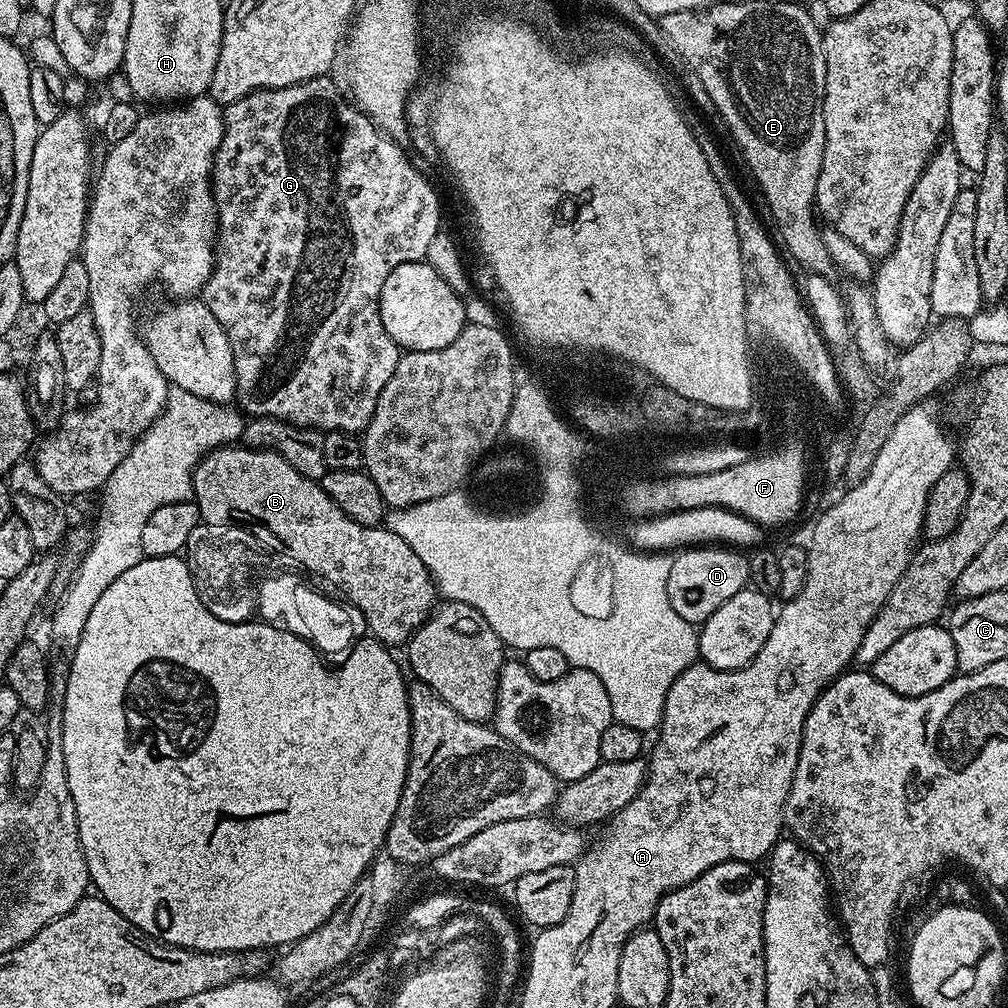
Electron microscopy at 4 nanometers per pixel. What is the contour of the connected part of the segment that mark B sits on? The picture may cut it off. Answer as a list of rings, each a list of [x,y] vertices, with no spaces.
[[[225,446],[209,452],[201,460],[196,471],[192,473],[192,496],[200,511],[200,519],[212,528],[228,528],[231,524],[245,524],[251,535],[264,536],[264,540],[272,540],[276,548],[288,548],[296,560],[304,560],[308,568],[316,568],[316,572],[324,572],[324,576],[332,576],[344,592],[348,592],[348,600],[354,602],[357,613],[368,623],[373,637],[385,646],[392,644],[407,645],[408,639],[424,625],[438,603],[438,589],[432,575],[422,566],[422,558],[398,538],[390,529],[377,526],[362,526],[354,522],[320,488],[317,481],[306,478],[286,462],[277,452],[268,452],[264,448],[247,446]]]

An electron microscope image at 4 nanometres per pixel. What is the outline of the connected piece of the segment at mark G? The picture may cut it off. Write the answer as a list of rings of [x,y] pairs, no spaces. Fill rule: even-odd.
[[[328,76],[285,88],[264,88],[260,92],[251,92],[238,98],[238,102],[227,105],[223,114],[224,137],[212,159],[212,197],[216,200],[214,263],[210,278],[202,289],[202,299],[210,314],[222,322],[226,338],[230,338],[236,375],[235,403],[241,404],[239,407],[252,418],[273,416],[323,433],[363,433],[402,355],[400,347],[392,341],[390,334],[386,334],[386,326],[382,326],[382,286],[386,278],[390,278],[390,270],[406,262],[423,261],[427,257],[430,241],[434,234],[442,230],[440,196],[432,189],[431,182],[408,161],[405,149],[389,140],[368,116],[349,104],[336,91],[334,82]]]

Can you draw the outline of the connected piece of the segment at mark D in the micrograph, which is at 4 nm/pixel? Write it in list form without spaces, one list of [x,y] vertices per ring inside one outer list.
[[[688,546],[673,559],[668,579],[670,606],[694,626],[703,624],[722,602],[734,598],[748,583],[748,556],[731,546]]]

